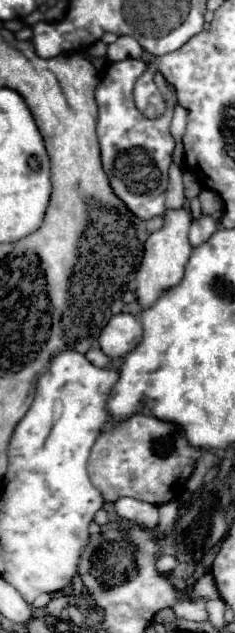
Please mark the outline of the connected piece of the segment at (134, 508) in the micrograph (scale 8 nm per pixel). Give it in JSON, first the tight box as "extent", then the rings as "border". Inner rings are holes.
{"extent":[115,498,159,528],"border":[[[119,498],[115,502],[115,510],[121,518],[133,520],[143,528],[155,528],[159,520],[159,508],[155,504],[147,504],[135,498]]]}

